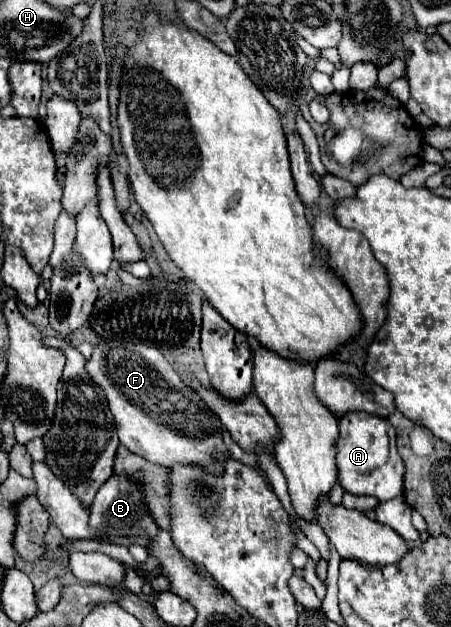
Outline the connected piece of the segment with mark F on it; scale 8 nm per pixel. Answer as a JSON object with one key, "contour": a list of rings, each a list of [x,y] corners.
{"contour":[[[114,341],[112,349],[110,345],[98,345],[94,347],[92,359],[86,363],[86,369],[90,377],[104,387],[112,417],[118,421],[120,443],[126,445],[126,449],[138,453],[140,457],[146,457],[146,461],[150,463],[158,463],[170,469],[174,465],[196,465],[206,469],[206,473],[224,473],[220,455],[230,455],[230,449],[222,441],[224,425],[218,421],[218,415],[204,405],[198,393],[180,379],[180,375],[172,369],[172,365],[164,359],[164,355],[158,349],[142,343],[124,341]]]}

